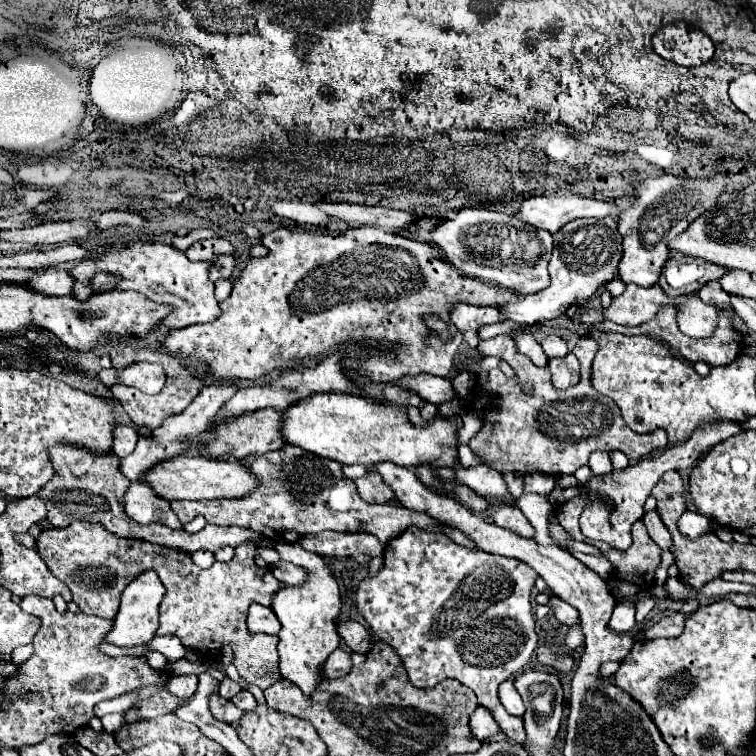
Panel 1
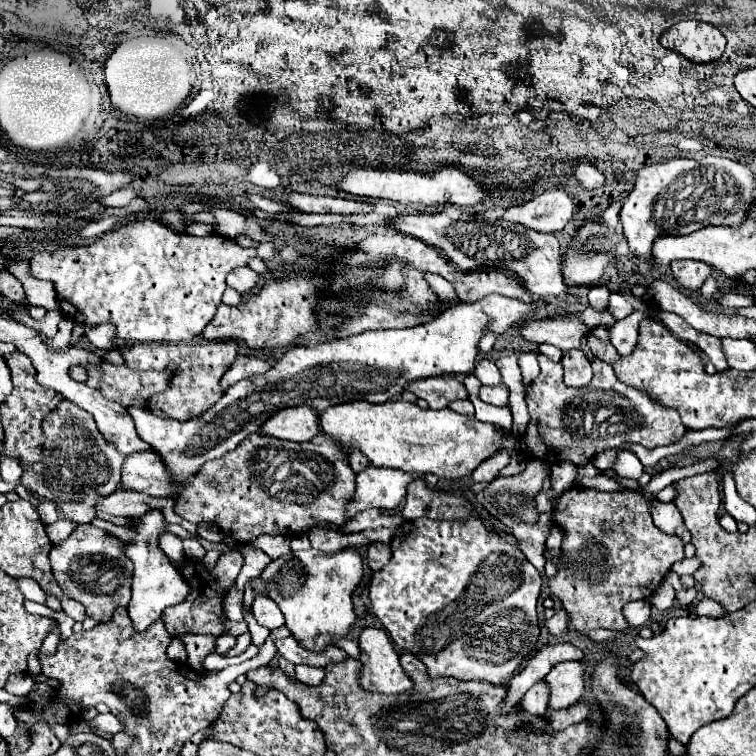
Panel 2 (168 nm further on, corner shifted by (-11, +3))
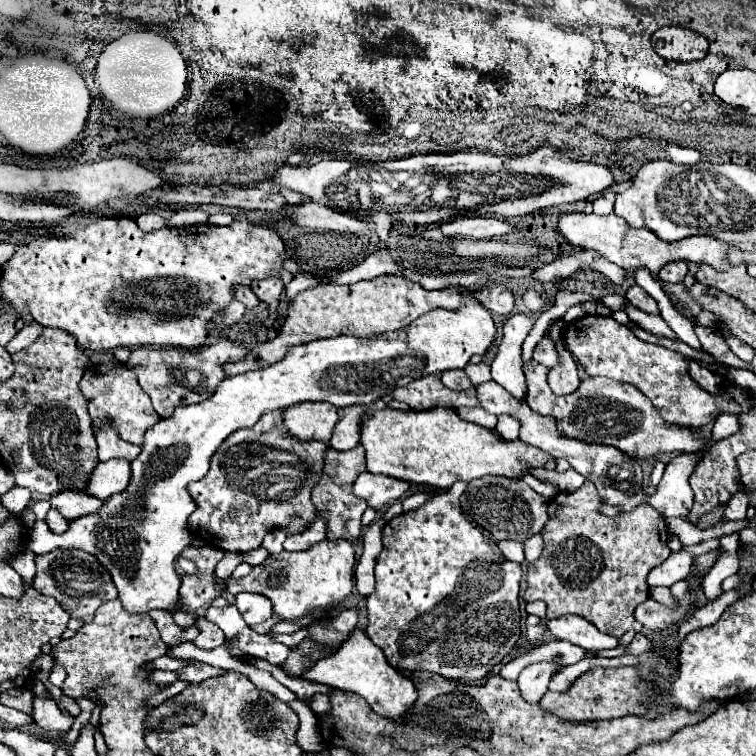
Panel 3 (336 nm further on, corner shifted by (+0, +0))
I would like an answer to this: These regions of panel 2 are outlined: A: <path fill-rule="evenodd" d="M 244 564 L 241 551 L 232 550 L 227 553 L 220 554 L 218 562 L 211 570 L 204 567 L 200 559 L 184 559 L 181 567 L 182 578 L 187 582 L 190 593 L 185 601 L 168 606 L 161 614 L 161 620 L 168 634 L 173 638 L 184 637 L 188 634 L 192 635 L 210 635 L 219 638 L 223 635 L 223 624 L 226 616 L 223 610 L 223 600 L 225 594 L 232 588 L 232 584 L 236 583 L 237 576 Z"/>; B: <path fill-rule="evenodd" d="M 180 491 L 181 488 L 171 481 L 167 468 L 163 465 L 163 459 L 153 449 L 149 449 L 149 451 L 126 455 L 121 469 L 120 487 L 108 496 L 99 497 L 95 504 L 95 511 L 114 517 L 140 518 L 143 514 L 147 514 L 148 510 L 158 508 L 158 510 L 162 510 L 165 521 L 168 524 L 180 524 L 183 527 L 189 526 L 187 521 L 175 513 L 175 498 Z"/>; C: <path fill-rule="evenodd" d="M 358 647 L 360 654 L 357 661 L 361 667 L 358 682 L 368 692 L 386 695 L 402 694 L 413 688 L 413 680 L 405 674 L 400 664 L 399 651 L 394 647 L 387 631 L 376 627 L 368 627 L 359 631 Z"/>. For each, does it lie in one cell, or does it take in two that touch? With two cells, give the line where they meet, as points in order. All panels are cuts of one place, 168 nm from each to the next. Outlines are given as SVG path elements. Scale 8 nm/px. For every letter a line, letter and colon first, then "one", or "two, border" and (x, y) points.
A: one
B: two, border (120, 487), (122, 486), (125, 489), (151, 496), (172, 496), (174, 498)
C: one

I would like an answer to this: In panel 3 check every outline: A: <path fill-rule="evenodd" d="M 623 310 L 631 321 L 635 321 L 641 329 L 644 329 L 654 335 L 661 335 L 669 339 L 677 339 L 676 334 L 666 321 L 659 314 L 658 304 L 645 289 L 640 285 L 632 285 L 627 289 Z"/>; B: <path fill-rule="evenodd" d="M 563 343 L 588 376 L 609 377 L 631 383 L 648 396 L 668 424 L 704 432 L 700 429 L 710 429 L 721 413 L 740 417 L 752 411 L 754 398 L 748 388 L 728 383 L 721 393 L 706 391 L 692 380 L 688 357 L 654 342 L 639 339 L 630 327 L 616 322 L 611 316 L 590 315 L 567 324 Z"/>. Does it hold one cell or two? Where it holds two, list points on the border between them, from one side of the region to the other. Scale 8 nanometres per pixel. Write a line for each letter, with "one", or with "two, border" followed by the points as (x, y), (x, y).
A: two, border (626, 300), (647, 312), (658, 314)
B: one

